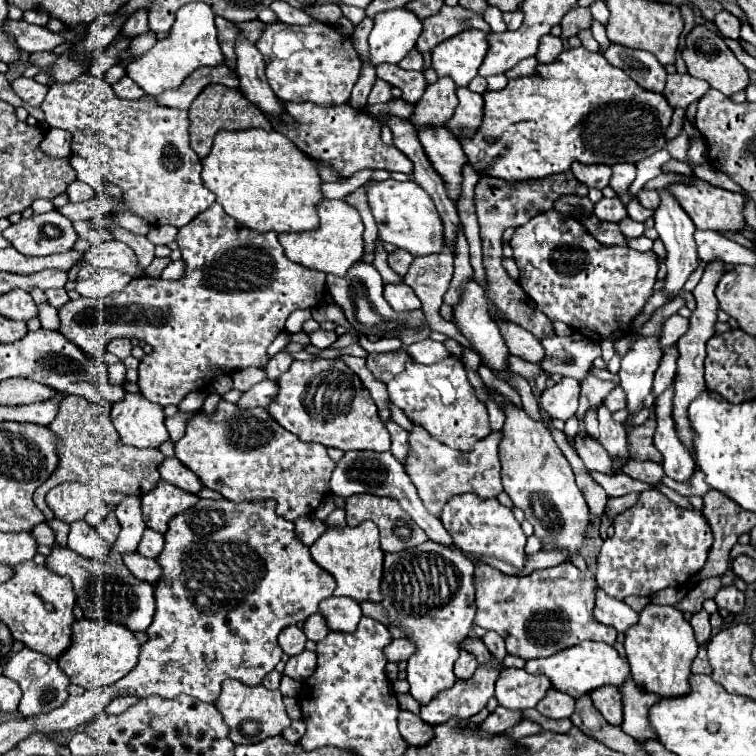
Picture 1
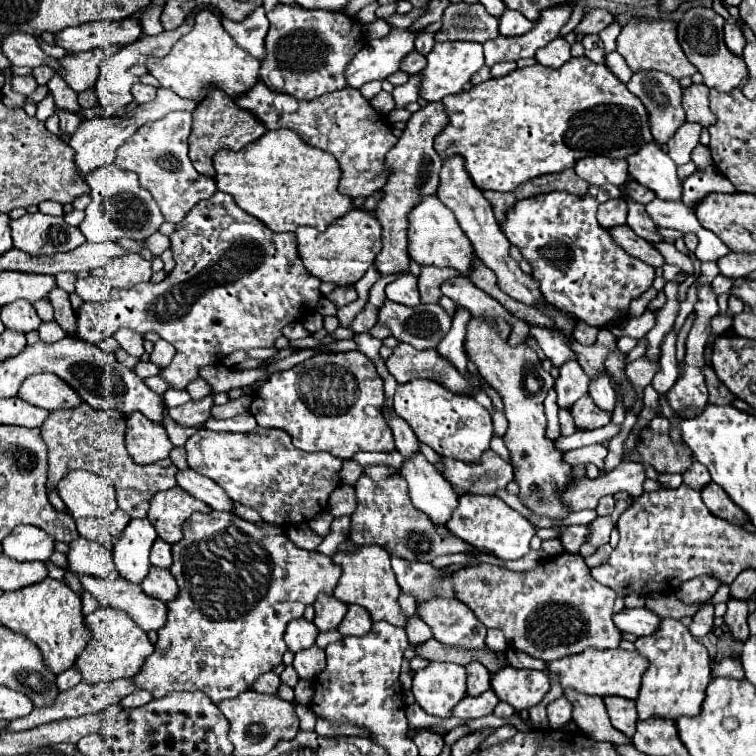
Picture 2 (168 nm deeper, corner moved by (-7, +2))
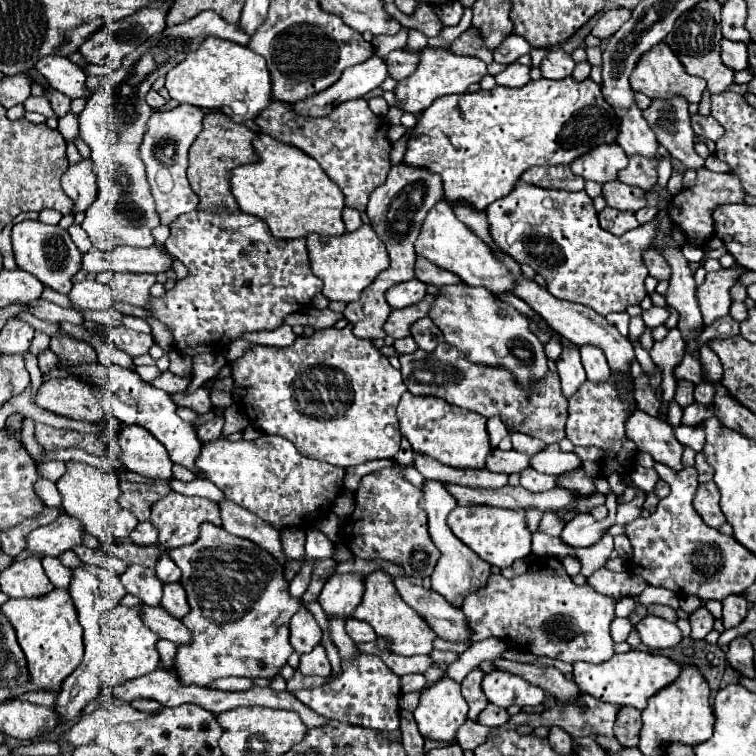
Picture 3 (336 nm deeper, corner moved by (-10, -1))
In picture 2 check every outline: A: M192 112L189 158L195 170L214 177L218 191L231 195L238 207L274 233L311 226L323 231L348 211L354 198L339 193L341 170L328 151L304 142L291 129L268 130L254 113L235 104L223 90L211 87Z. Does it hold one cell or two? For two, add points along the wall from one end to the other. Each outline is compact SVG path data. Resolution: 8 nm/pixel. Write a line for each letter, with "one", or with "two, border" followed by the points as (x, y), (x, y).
A: two, border (267, 129), (241, 149), (220, 149), (212, 157), (214, 176)

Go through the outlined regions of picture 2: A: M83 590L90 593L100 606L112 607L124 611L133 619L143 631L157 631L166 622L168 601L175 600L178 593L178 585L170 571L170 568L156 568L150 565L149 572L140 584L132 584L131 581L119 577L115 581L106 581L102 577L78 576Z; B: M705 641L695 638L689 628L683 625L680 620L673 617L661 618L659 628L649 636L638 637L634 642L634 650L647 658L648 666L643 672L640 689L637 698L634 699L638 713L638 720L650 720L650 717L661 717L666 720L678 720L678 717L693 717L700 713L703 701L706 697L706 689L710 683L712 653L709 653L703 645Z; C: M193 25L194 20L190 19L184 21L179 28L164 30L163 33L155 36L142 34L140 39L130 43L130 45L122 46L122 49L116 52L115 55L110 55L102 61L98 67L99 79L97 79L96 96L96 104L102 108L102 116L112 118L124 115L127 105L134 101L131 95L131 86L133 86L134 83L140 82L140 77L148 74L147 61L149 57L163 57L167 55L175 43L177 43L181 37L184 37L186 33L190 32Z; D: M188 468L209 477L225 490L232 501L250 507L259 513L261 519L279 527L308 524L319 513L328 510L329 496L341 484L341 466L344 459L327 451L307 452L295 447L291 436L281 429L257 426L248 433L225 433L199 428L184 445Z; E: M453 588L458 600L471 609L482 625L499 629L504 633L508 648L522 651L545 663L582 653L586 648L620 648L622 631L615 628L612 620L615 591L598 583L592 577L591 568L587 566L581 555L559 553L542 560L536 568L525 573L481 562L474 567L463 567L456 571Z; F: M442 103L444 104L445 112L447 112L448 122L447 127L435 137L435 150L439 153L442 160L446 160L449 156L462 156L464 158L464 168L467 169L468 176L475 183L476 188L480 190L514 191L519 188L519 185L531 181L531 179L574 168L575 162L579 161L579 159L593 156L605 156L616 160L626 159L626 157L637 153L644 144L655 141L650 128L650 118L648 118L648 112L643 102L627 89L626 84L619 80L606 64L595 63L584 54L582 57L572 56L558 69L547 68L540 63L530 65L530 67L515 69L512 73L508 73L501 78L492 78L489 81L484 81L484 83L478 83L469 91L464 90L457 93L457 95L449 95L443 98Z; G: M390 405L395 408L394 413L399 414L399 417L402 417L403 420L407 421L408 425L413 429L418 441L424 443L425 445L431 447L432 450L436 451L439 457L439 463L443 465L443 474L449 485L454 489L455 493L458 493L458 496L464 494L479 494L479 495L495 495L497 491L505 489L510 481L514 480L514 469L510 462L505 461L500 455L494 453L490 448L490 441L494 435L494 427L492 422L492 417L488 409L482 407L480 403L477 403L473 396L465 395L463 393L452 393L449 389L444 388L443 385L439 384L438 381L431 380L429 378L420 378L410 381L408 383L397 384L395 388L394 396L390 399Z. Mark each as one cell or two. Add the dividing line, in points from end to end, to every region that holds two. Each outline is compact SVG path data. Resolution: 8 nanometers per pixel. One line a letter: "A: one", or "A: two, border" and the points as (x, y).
A: two, border (140, 584), (145, 592), (165, 603)
B: one
C: one
D: one
E: one
F: one
G: two, border (490, 448), (474, 461), (460, 460), (453, 456), (440, 456)

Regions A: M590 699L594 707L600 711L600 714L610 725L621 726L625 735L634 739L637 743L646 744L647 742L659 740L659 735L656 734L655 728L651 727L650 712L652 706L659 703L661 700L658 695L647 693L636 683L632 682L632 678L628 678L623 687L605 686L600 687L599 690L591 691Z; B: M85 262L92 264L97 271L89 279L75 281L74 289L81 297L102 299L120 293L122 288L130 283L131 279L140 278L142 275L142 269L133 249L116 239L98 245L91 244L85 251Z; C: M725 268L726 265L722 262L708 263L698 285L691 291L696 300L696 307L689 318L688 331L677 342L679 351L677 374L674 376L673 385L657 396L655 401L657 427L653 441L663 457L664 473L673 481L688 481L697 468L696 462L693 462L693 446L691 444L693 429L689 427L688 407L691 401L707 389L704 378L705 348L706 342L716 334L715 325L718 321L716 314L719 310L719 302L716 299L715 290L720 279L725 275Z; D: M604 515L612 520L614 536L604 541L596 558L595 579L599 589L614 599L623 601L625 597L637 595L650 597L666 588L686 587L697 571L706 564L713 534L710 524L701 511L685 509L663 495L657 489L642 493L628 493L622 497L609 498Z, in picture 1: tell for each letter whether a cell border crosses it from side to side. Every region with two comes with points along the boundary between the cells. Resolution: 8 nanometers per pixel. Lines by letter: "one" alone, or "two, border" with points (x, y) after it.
A: two, border (619, 688), (622, 696), (621, 725)
B: two, border (97, 270), (102, 267), (112, 268), (127, 274), (131, 278)
C: two, border (673, 383), (673, 420), (680, 439), (692, 454)
D: two, border (639, 494), (636, 502), (620, 512), (613, 520)

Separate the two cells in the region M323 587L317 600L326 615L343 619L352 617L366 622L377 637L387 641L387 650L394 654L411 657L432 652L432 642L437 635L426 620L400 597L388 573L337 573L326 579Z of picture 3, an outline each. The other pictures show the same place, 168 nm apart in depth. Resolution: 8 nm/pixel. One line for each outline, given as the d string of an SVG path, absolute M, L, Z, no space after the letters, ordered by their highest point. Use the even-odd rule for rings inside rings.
M384 571L367 575L362 600L351 617L370 625L377 637L387 641L387 650L400 656L429 655L433 649L432 642L437 638L426 620L400 597L393 578Z
M337 573L326 579L317 599L325 614L351 617L362 600L366 578L364 573Z

